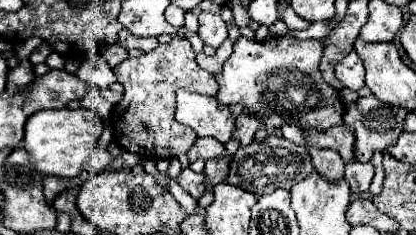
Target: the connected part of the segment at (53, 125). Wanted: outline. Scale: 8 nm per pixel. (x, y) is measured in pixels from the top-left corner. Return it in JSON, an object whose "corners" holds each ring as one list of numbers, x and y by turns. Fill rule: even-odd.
{"corners":[[54,109,54,111,38,111,26,121,24,149,28,151,34,167,44,175,54,177,76,177,92,149,96,147,102,135,102,117,92,109]]}

